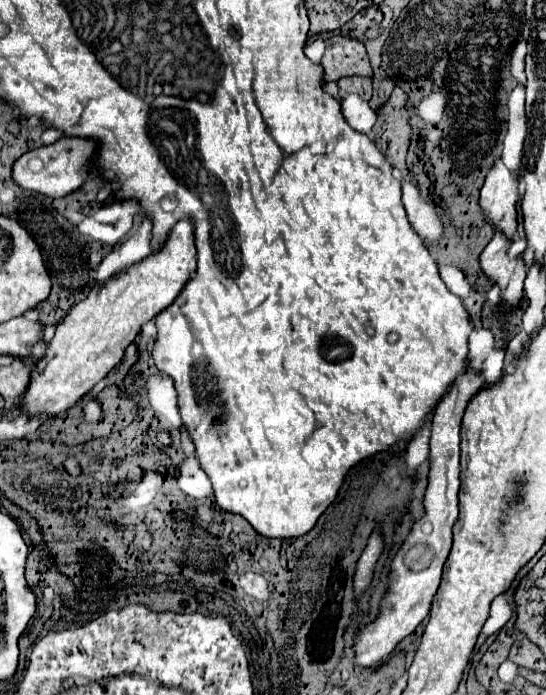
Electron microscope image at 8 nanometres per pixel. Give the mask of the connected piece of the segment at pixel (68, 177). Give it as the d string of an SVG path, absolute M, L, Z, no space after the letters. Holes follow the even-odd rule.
M61 138L55 144L35 148L31 152L23 154L21 158L17 158L15 164L13 164L13 168L11 168L13 170L13 182L17 186L21 186L23 190L41 192L45 196L59 198L59 196L75 192L89 178L89 174L91 174L89 160L93 160L93 140ZM31 158L39 158L41 160L41 170L31 170L29 168L29 160Z

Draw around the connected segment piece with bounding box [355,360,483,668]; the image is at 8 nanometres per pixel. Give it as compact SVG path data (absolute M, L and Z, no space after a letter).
M467 360L467 368L451 384L449 392L439 400L433 412L433 434L431 434L431 472L429 488L425 492L425 516L415 522L407 540L399 548L391 562L391 584L381 602L381 616L363 628L355 642L355 662L359 666L373 666L389 656L395 646L425 620L431 608L431 600L439 588L441 570L451 550L451 530L457 520L457 494L459 494L459 442L461 442L461 420L465 404L481 388L483 374L473 368Z

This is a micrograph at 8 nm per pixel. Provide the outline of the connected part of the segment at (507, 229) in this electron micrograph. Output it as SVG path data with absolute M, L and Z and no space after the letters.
M499 160L487 174L479 196L483 216L489 224L495 224L495 230L503 232L507 240L513 240L517 230L517 184L519 178L515 178Z

